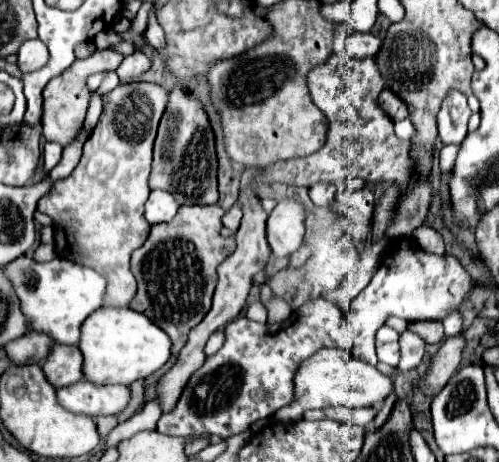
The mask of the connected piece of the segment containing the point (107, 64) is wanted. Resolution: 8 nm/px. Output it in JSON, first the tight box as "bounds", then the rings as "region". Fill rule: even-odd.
{"bounds":[42,48,124,146],"region":[[[110,48],[108,50],[96,50],[90,58],[76,59],[62,76],[56,76],[46,84],[46,88],[44,88],[44,118],[42,118],[44,120],[42,122],[42,134],[46,140],[68,146],[76,138],[76,134],[82,128],[82,122],[84,122],[92,94],[86,85],[87,78],[94,73],[116,70],[122,60],[124,60],[124,56],[116,50],[110,50]],[[74,114],[76,114],[76,126],[70,126],[72,124],[70,118]]]}

